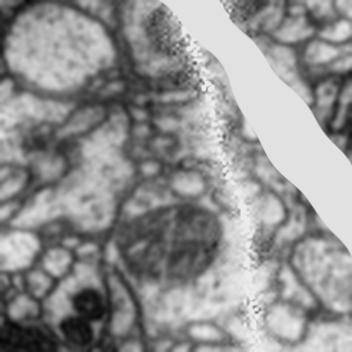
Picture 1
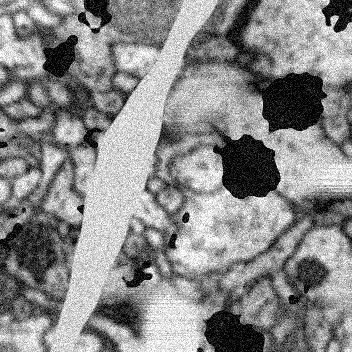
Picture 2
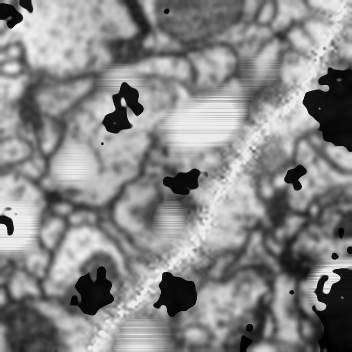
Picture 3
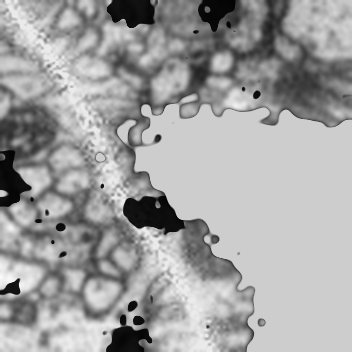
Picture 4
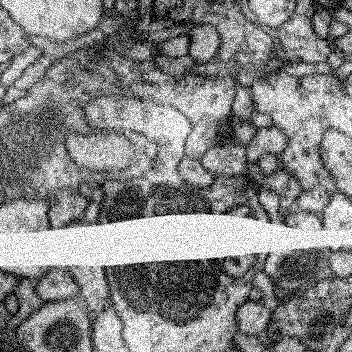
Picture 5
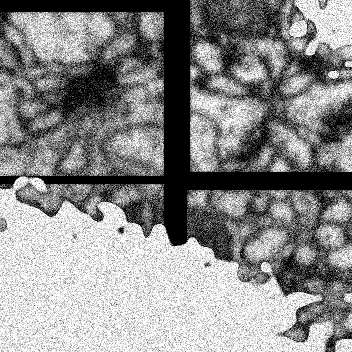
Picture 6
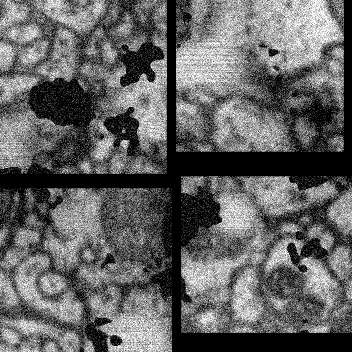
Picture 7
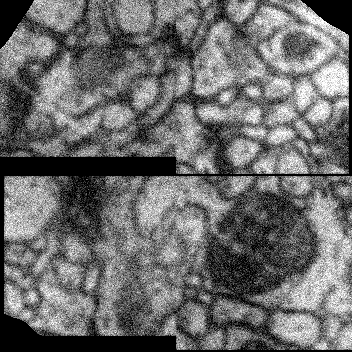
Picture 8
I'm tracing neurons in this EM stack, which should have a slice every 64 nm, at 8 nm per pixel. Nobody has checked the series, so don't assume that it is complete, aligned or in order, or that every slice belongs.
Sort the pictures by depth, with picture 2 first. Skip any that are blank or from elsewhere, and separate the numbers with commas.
2, 3, 7, 1, 4, 6, 8, 5

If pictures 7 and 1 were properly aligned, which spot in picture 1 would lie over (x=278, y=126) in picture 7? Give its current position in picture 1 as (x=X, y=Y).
(x=78, y=150)

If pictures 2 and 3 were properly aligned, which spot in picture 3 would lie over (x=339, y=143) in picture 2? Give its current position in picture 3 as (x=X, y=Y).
(x=53, y=145)

